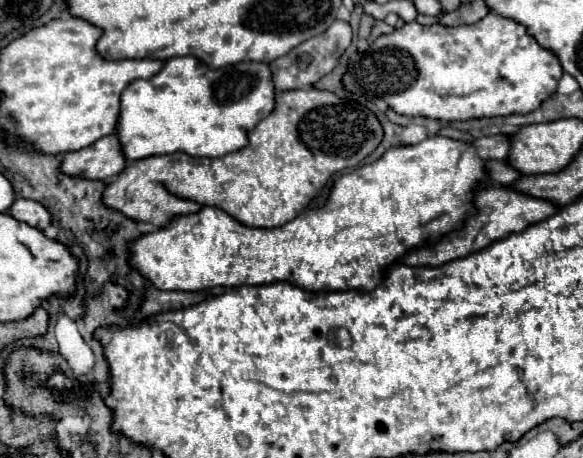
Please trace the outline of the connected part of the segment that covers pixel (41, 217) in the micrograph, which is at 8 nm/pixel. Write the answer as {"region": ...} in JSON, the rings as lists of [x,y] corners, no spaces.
{"region":[[[17,198],[15,204],[11,206],[11,216],[15,216],[21,222],[27,222],[31,226],[37,226],[41,230],[45,230],[51,224],[51,212],[35,202],[35,200],[27,200],[27,198]]]}

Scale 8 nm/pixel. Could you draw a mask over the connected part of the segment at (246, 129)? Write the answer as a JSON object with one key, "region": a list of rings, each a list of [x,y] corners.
{"region":[[[195,56],[169,58],[159,74],[149,80],[135,80],[121,98],[123,116],[119,116],[117,136],[127,160],[141,160],[159,154],[187,152],[197,158],[219,158],[249,144],[249,132],[275,110],[275,84],[267,62],[239,62],[219,70],[209,68]]]}

